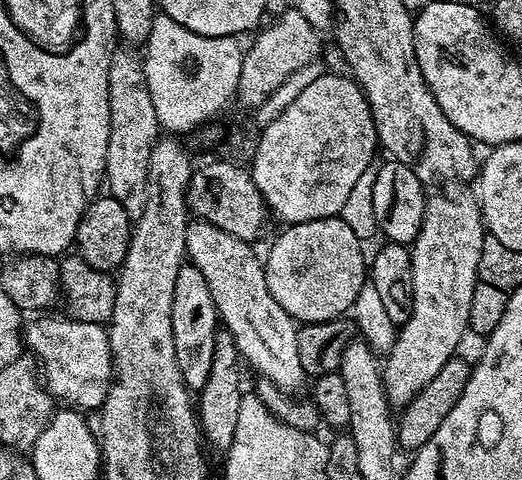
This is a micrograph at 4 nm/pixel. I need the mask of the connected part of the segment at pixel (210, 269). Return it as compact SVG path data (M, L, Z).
M193 220L186 225L185 251L194 268L203 274L220 321L232 334L237 351L246 365L258 372L258 377L271 381L278 390L294 394L307 384L299 362L298 325L271 296L265 281L262 257L252 252L250 241L235 238L205 221Z

